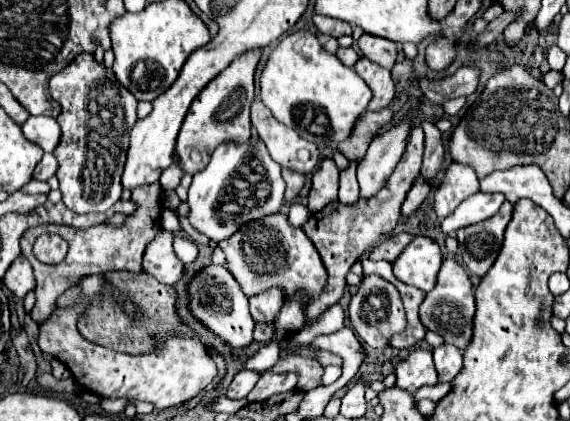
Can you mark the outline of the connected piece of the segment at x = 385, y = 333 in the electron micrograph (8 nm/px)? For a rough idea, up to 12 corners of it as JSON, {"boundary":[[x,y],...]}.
{"boundary":[[362,276],[348,320],[368,348],[406,328],[400,292]]}

